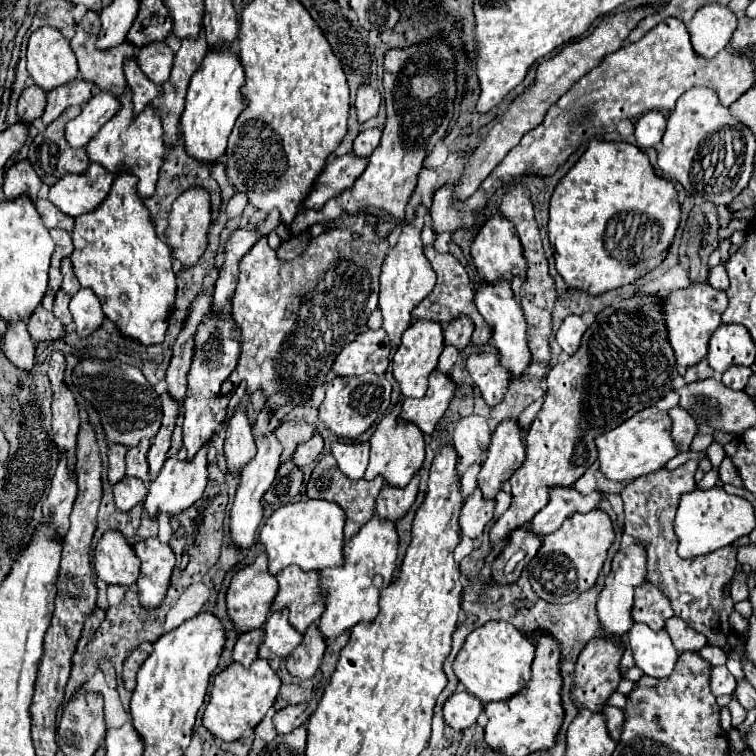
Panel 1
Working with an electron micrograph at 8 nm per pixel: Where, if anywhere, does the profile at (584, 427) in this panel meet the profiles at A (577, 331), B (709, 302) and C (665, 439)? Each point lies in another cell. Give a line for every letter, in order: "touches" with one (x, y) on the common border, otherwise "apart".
A: touches (580, 342)
B: touches (667, 331)
C: touches (615, 427)

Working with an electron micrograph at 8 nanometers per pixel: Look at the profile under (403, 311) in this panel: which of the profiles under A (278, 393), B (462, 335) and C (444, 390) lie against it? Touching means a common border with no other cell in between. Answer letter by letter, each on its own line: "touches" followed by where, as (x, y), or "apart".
A: touches (379, 277)
B: apart
C: apart

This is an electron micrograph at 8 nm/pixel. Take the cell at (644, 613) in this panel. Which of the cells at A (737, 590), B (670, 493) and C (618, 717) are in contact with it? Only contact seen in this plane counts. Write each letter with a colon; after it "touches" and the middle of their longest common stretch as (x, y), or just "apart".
A: apart
B: touches (664, 593)
C: apart

